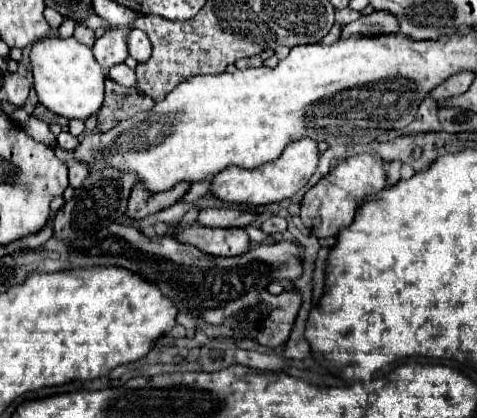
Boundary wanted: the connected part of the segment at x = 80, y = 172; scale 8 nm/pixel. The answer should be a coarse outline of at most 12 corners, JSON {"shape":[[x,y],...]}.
{"shape":[[54,149],[68,165],[70,185],[78,189],[88,175],[86,165],[72,159],[72,151]]}

